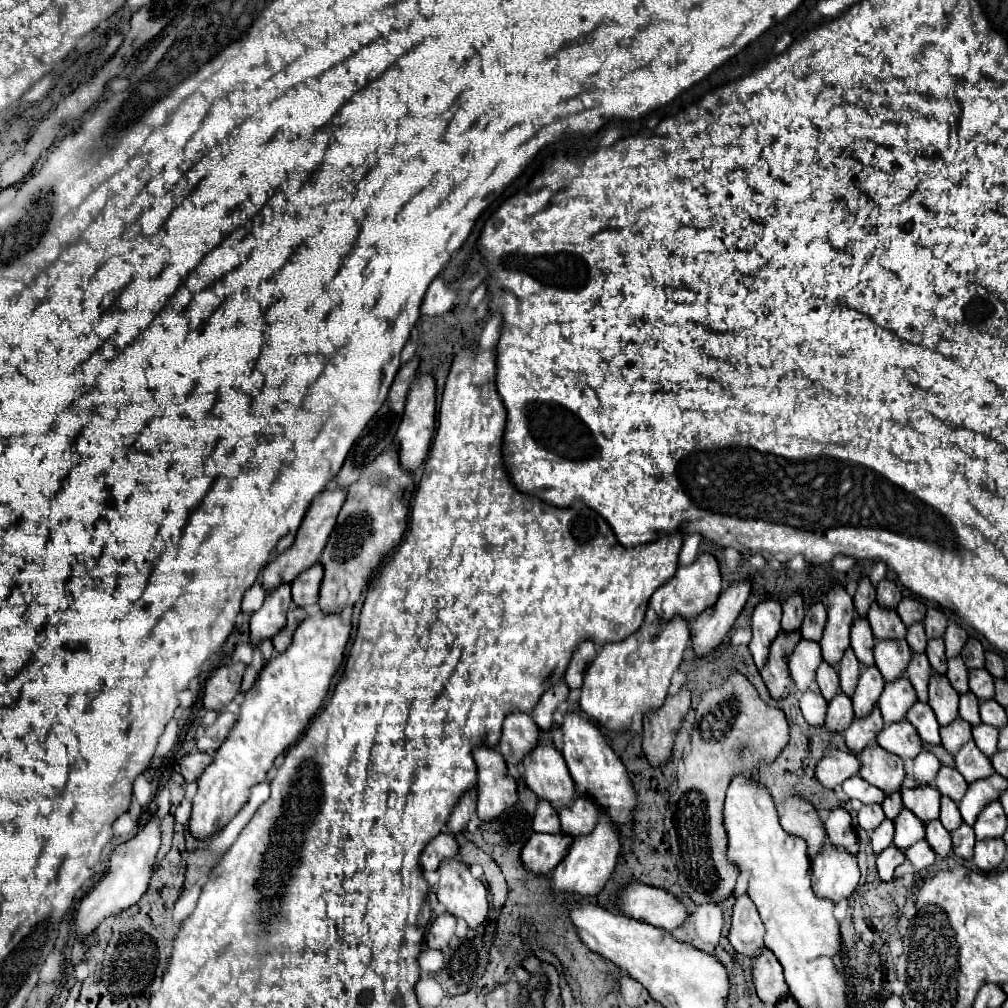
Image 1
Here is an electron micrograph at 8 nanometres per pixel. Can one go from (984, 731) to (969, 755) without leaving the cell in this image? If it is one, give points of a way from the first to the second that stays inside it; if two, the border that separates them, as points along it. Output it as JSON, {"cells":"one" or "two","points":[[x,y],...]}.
{"cells":"two","points":[[973,739],[974,742],[978,745],[978,748],[989,759],[991,759]]}

